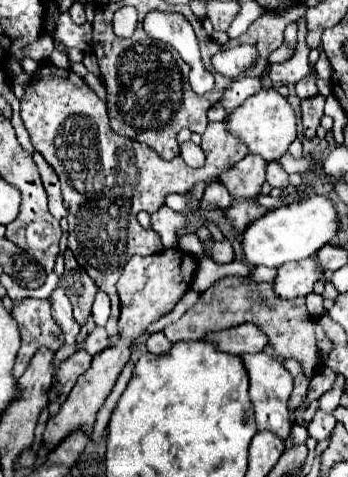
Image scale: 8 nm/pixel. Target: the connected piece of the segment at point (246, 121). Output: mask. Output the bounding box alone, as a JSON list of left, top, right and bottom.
[227,89,297,161]

